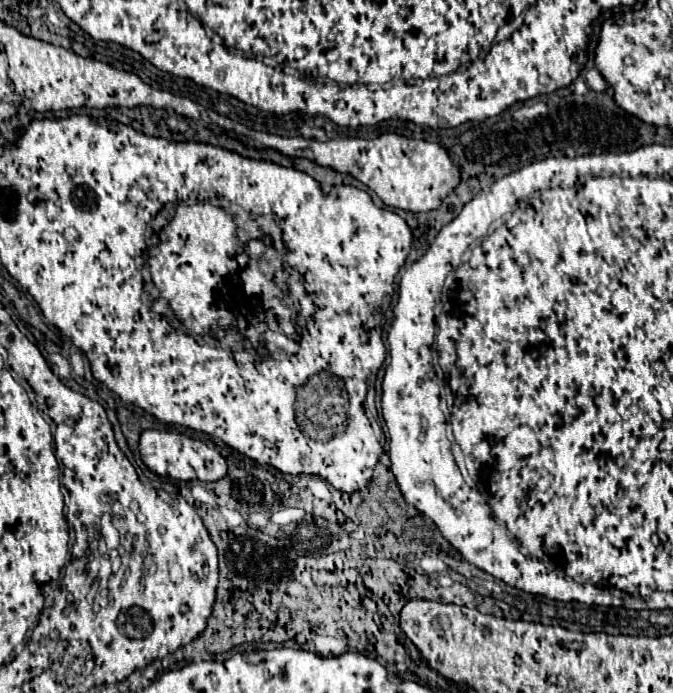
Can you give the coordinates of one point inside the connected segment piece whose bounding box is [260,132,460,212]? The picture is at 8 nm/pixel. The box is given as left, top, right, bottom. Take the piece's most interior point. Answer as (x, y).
(416, 175)

